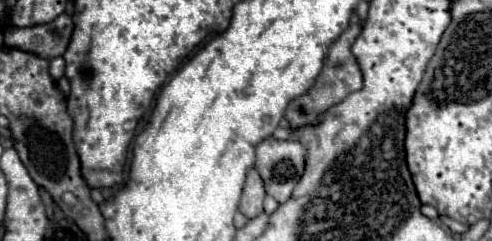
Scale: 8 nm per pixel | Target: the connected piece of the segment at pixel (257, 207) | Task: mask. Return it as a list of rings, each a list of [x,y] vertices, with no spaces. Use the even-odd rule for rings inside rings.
[[[251,169],[247,173],[247,181],[245,181],[243,197],[241,197],[241,203],[239,203],[239,211],[247,219],[253,219],[253,217],[257,217],[263,211],[263,199],[265,199],[263,181],[261,181],[259,173],[255,169]]]

